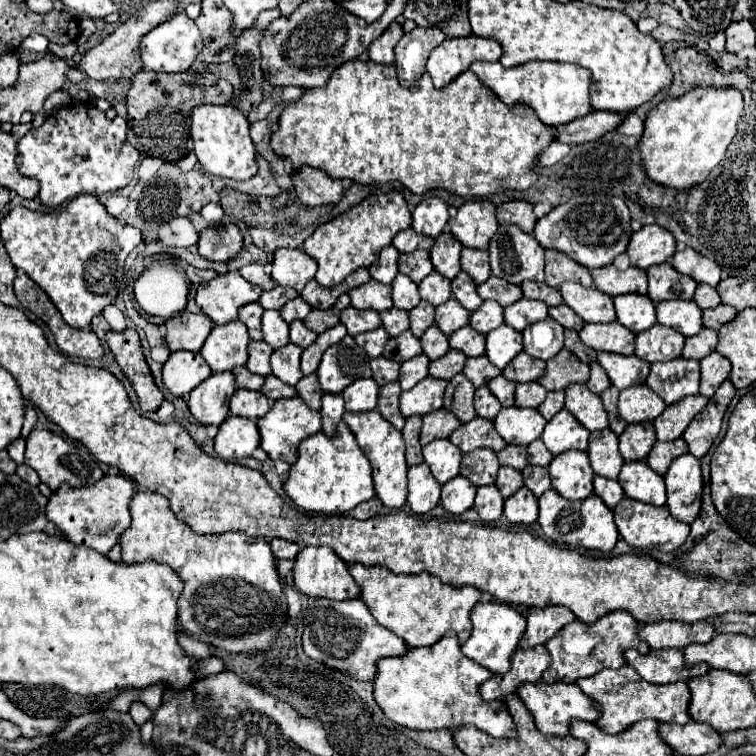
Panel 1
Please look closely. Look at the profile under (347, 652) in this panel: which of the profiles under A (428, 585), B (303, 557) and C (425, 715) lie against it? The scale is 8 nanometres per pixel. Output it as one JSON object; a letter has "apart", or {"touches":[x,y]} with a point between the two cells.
{"A":{"touches":[382,624]},"B":{"touches":[331,599]},"C":{"touches":[387,657]}}

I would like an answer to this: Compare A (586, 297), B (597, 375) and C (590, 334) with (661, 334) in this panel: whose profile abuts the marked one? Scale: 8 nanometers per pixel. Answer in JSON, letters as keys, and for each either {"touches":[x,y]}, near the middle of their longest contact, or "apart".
{"A":"apart","B":"apart","C":{"touches":[634,343]}}

